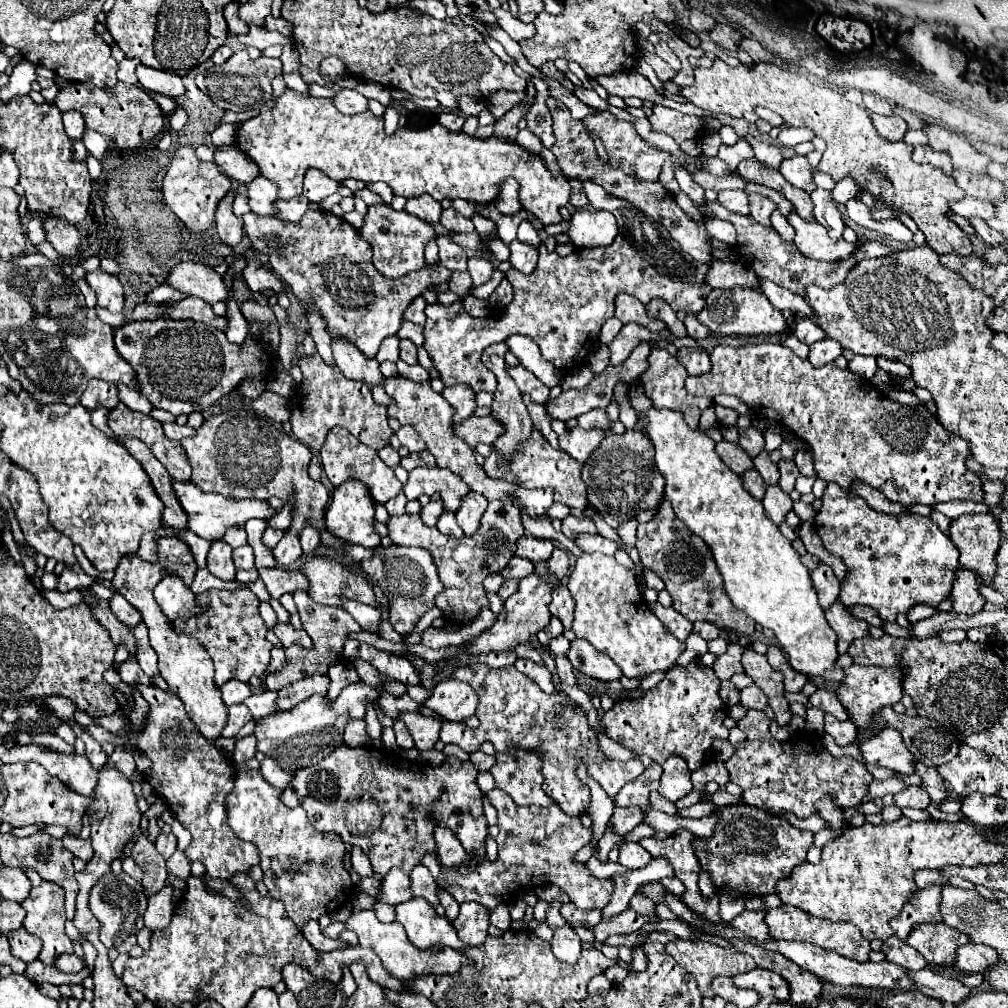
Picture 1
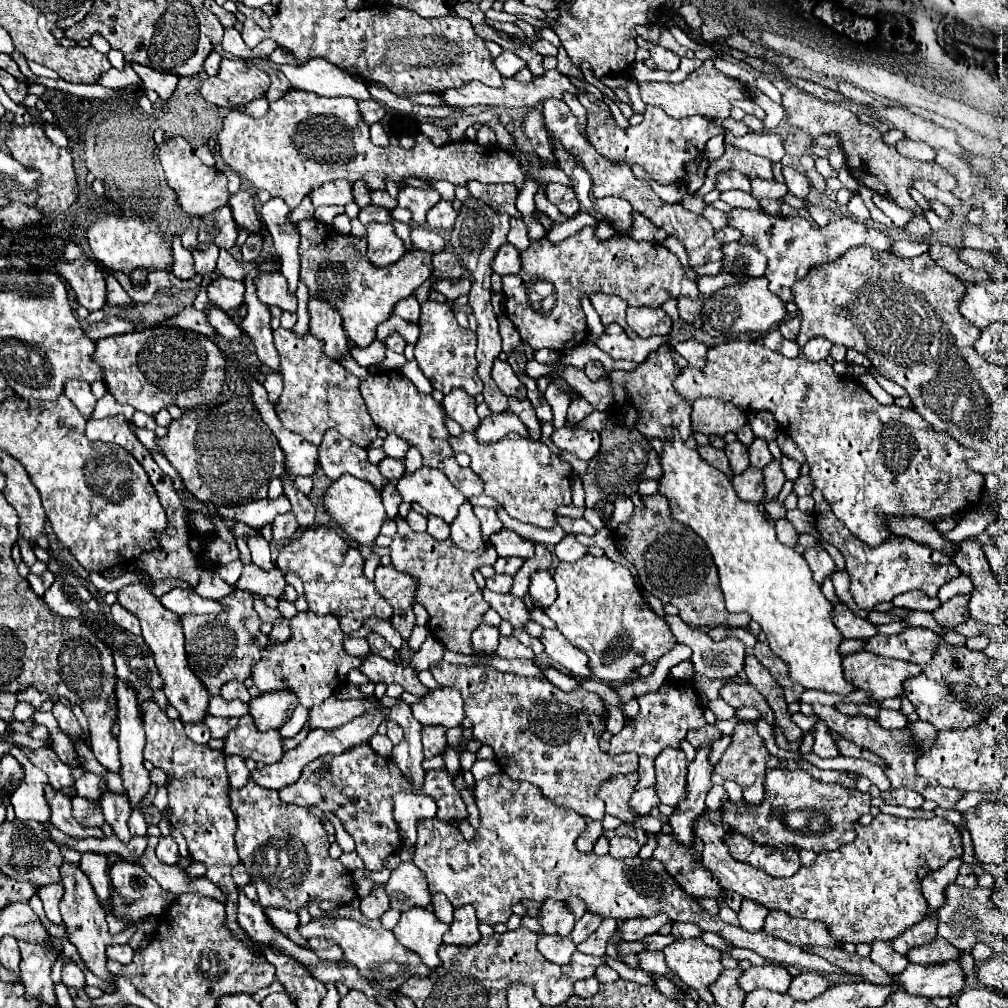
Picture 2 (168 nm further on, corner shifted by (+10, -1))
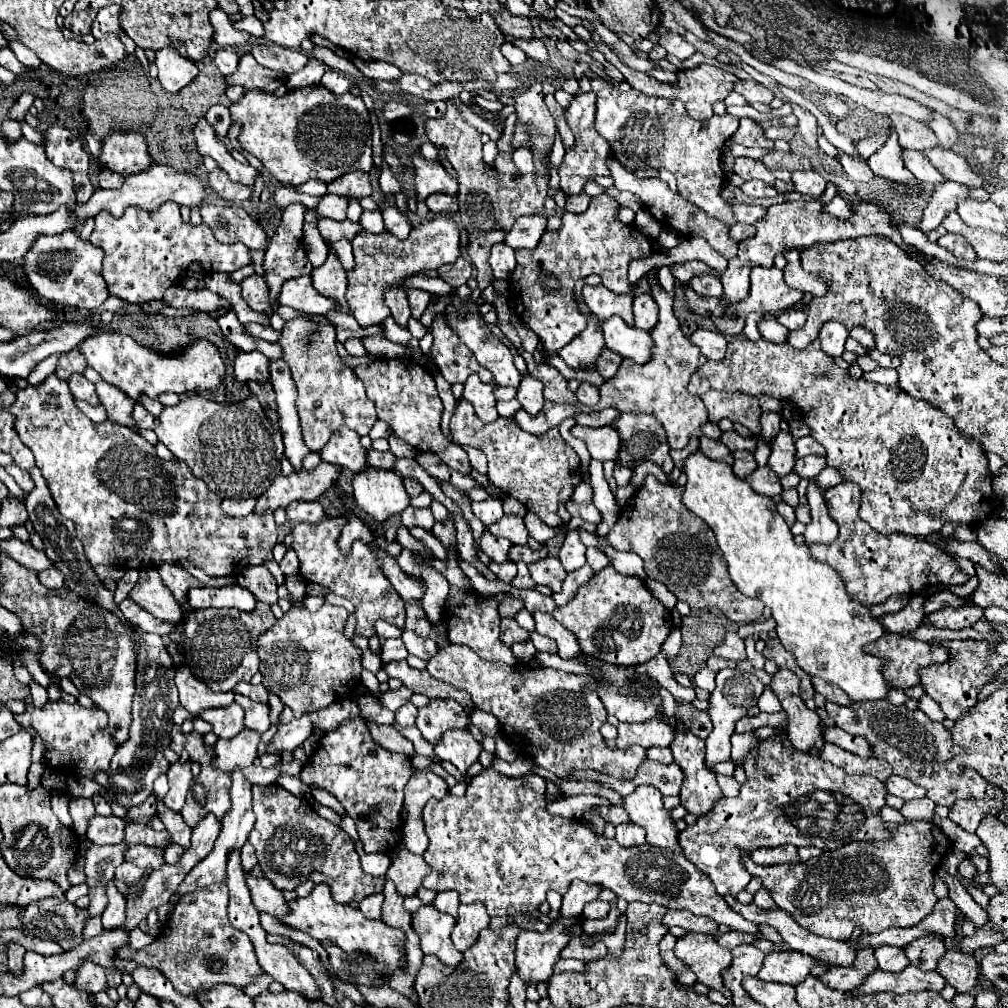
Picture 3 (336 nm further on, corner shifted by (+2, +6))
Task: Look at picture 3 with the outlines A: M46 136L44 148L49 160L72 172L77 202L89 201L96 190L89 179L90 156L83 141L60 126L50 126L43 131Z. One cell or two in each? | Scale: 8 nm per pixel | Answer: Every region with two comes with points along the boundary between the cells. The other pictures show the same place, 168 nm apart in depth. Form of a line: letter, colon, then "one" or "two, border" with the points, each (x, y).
A: one

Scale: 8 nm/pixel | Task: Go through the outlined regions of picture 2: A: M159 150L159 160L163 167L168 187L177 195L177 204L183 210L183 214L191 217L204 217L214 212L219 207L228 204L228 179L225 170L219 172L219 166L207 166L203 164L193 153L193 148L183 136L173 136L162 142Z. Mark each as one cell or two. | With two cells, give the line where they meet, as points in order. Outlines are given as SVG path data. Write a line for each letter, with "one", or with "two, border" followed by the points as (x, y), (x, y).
A: one

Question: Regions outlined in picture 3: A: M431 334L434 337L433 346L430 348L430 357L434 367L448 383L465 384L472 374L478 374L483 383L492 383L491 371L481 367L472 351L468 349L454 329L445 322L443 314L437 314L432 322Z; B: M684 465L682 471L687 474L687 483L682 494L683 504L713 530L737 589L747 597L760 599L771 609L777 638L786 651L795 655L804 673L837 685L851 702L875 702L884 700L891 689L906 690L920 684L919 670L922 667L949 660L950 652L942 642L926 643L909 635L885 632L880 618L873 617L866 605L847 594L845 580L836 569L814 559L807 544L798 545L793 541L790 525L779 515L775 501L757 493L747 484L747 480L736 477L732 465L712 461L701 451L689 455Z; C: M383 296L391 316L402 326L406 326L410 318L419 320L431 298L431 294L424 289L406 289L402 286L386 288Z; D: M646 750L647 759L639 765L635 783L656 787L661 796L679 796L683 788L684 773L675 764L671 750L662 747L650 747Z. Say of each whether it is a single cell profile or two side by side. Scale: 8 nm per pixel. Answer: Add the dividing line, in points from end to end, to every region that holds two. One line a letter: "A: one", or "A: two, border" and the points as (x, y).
A: one
B: two, border (886, 633), (869, 642), (863, 649), (885, 660), (883, 675), (894, 688)
C: two, border (406, 289), (408, 303), (411, 317)
D: two, border (647, 758), (664, 763), (673, 762)

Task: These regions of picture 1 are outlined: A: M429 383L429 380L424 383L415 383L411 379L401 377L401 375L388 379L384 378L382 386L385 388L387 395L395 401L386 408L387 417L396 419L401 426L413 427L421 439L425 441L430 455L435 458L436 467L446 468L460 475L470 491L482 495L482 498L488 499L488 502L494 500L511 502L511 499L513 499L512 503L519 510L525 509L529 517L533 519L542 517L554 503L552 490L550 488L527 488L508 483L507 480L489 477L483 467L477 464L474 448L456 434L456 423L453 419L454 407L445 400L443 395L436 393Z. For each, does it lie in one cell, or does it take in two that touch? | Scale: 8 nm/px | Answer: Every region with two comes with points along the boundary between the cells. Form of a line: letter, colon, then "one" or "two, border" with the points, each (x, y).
A: one

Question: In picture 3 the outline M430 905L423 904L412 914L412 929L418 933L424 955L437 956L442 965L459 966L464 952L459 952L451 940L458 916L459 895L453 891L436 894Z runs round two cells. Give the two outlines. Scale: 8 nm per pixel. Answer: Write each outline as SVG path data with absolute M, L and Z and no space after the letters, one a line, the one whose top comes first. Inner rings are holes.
M442 891L442 893L436 894L434 899L430 905L439 912L447 913L454 918L458 916L460 901L459 895L455 891Z
M424 905L412 914L412 929L418 933L424 955L437 956L442 965L459 966L464 952L459 952L451 940L456 918Z

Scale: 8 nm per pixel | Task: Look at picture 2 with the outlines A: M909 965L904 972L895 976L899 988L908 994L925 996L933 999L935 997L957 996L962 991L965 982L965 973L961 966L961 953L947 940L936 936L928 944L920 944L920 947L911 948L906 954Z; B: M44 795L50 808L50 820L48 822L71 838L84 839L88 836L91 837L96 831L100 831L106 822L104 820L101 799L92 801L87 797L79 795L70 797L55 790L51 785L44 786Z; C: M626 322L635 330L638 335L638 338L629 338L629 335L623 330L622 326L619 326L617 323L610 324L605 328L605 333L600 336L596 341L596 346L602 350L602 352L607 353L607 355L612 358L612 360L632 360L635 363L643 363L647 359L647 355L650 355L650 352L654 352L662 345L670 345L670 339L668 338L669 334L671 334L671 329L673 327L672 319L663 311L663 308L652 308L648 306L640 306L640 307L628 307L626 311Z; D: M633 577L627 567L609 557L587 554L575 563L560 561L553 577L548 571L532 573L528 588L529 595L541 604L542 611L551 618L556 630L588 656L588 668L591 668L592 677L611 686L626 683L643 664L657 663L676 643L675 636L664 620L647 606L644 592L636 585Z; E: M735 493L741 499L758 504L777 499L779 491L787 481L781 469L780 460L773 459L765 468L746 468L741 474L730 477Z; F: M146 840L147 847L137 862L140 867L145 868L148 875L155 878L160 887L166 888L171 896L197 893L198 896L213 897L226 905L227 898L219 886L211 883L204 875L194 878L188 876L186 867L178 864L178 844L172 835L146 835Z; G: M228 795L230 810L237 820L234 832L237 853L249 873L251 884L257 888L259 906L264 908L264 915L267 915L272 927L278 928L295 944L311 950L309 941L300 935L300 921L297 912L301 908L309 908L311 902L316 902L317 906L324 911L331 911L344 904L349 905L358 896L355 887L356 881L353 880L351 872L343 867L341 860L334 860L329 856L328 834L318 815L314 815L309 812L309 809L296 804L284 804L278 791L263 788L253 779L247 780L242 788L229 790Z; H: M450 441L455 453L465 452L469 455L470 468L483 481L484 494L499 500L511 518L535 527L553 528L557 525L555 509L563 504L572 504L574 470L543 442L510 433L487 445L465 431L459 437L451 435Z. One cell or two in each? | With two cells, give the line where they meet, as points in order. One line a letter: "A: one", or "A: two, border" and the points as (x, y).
A: two, border (959, 952), (952, 959), (939, 963), (910, 963)
B: two, border (71, 797), (71, 814), (83, 826), (96, 830)
C: two, border (638, 337), (649, 337), (653, 334), (661, 334), (667, 337)
D: two, border (553, 577), (552, 580), (555, 584), (557, 597), (544, 611)
E: two, border (762, 470), (764, 484), (762, 501)
F: two, border (158, 837), (155, 847), (156, 857), (165, 863), (177, 863)
G: two, border (264, 909), (267, 907), (281, 907), (296, 913)
H: one

